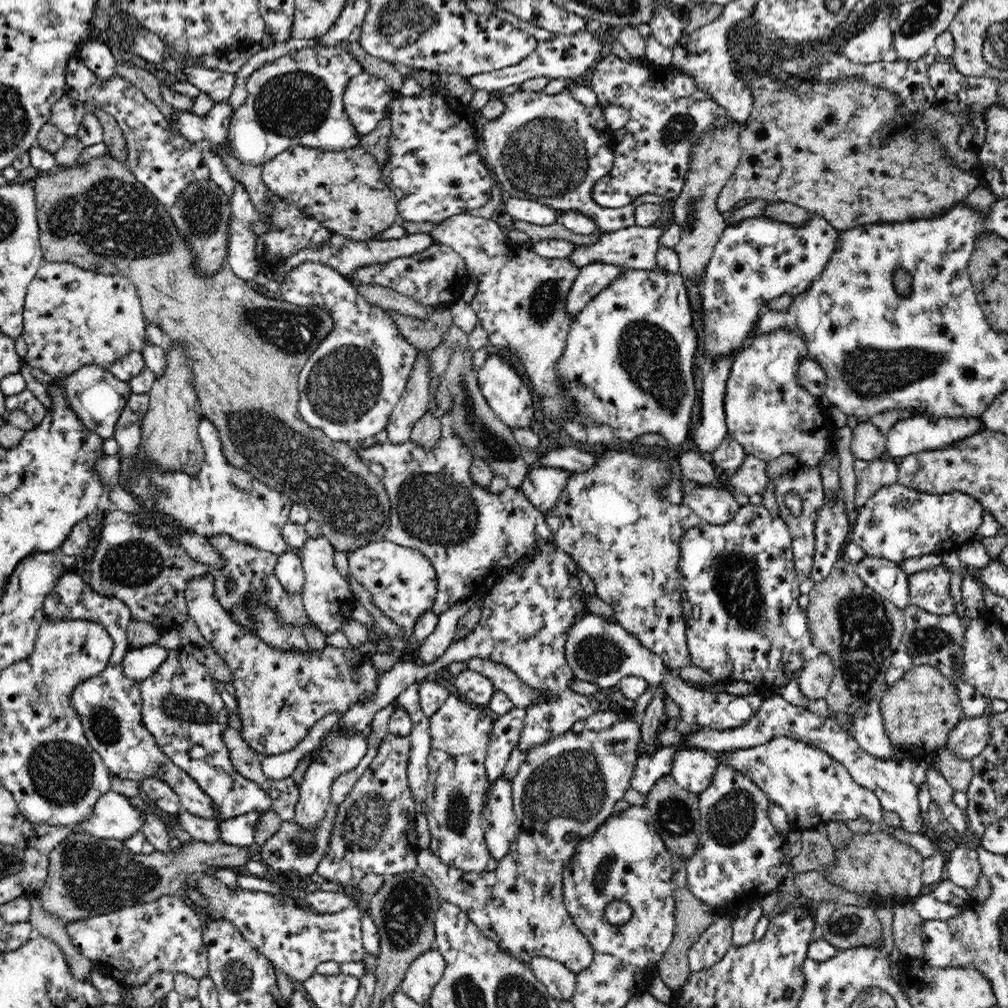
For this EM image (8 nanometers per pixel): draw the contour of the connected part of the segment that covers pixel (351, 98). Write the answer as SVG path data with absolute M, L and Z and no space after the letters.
M364 72L348 82L343 94L346 114L361 136L380 124L393 100L393 94L382 78Z

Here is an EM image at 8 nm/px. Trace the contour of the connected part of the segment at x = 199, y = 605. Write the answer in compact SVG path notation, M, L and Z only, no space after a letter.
M210 576L188 582L188 590L184 594L186 594L189 616L197 624L200 634L210 642L214 651L230 668L231 683L234 685L234 695L236 695L235 712L240 719L240 728L237 730L240 731L243 742L248 744L248 747L252 747L254 753L264 758L294 750L294 747L304 740L304 737L310 733L309 730L312 730L324 715L340 713L342 716L356 703L365 703L375 697L379 678L384 672L374 667L369 656L364 656L358 649L354 649L354 646L338 649L327 643L321 650L311 649L308 653L276 649L276 646L264 642L254 634L254 631L236 622L218 603L212 587L213 579Z

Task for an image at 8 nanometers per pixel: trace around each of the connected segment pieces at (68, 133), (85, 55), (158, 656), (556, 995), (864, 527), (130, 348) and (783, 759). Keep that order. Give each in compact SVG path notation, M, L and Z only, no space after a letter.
M64 96L53 104L49 123L56 126L67 138L78 137L78 130L80 130L85 113L83 103Z
M89 42L83 45L77 57L96 76L98 82L106 84L116 78L117 52L106 43Z
M157 644L140 648L132 648L124 656L124 673L132 680L146 680L150 678L160 666L166 662L170 650Z
M544 957L533 958L529 965L536 979L558 1003L571 1000L576 986L575 972L561 962Z
M896 483L881 488L864 503L863 507L856 510L850 542L860 546L870 557L894 563L900 563L916 556L924 556L924 554L934 553L934 555L942 556L951 551L958 552L964 542L976 537L985 514L984 507L977 498L958 490L941 495L928 494Z
M44 261L27 286L23 310L23 331L26 341L25 361L34 368L42 368L46 376L62 378L82 366L98 365L106 369L131 352L143 351L147 322L141 309L141 298L132 281L122 275L104 275L86 271L72 263Z
M780 737L754 748L714 751L712 754L719 763L740 771L744 777L754 781L771 803L785 810L788 820L797 824L800 830L816 829L831 820L848 822L862 819L873 824L877 830L888 833L894 840L910 845L923 859L933 857L938 852L938 846L930 835L887 826L885 820L888 815L875 793L860 786L846 767L830 757L824 749L792 738Z

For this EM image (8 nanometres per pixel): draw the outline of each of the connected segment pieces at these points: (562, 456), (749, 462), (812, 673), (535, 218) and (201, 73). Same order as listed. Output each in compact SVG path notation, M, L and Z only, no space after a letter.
M564 448L564 450L548 452L540 460L537 459L532 467L552 467L568 472L584 472L590 466L594 466L594 460L596 455L590 449L582 448L580 452L576 448Z
M746 455L742 466L729 478L723 478L731 483L735 490L752 496L752 494L762 494L766 486L770 484L770 479L766 475L766 461L760 460L752 455Z
M820 653L806 661L804 670L799 672L798 681L802 694L810 700L820 700L829 692L833 679L834 663L828 653Z
M506 196L503 201L506 212L516 221L529 222L536 226L550 226L560 218L560 212L541 202L516 199L512 196Z
M201 67L184 68L180 70L180 74L188 83L198 87L201 92L210 94L214 103L228 101L234 89L234 75Z

